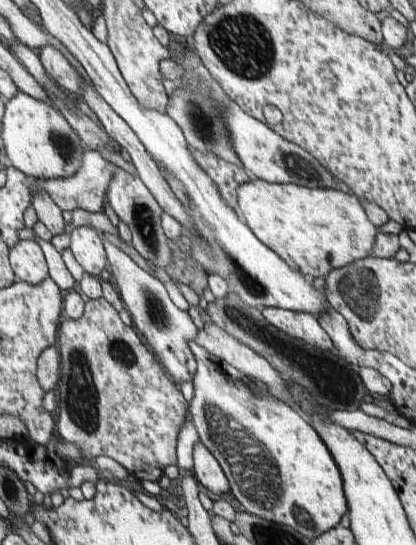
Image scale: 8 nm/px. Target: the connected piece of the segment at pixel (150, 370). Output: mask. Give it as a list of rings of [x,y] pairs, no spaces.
[[[103,297],[87,301],[81,319],[74,320],[67,318],[64,320],[63,325],[59,330],[59,343],[57,344],[57,347],[60,353],[60,376],[56,387],[60,389],[59,394],[58,392],[56,393],[58,404],[56,410],[58,415],[57,437],[63,442],[70,441],[71,443],[76,443],[81,446],[83,449],[83,457],[80,458],[80,462],[89,463],[98,455],[107,455],[107,457],[111,457],[111,459],[115,459],[117,463],[123,465],[123,467],[125,467],[129,473],[134,475],[139,482],[159,482],[164,475],[164,469],[167,465],[177,466],[177,455],[175,455],[177,433],[179,433],[179,429],[181,429],[181,425],[183,425],[183,419],[185,419],[185,407],[187,407],[183,395],[179,393],[180,389],[177,389],[177,387],[173,385],[173,380],[166,374],[162,365],[157,363],[157,359],[151,355],[151,351],[145,349],[145,345],[143,345],[143,341],[139,339],[139,335],[119,319],[118,311]]]

